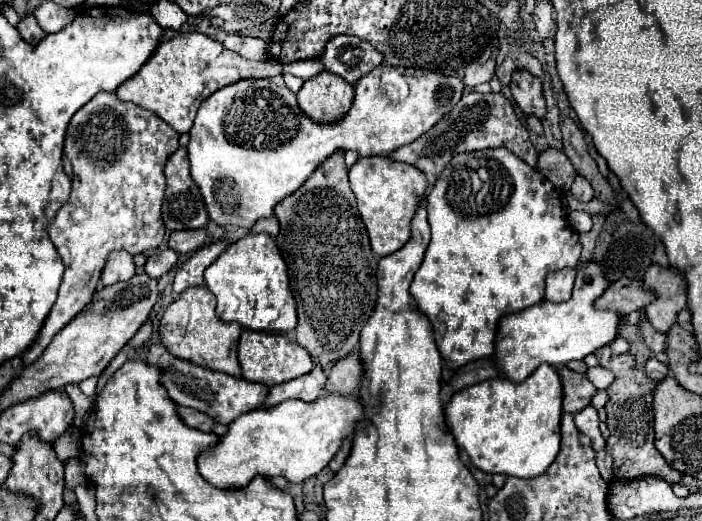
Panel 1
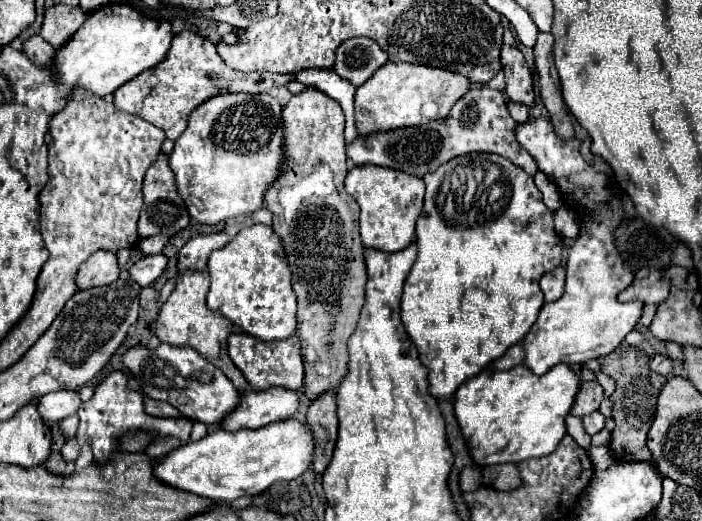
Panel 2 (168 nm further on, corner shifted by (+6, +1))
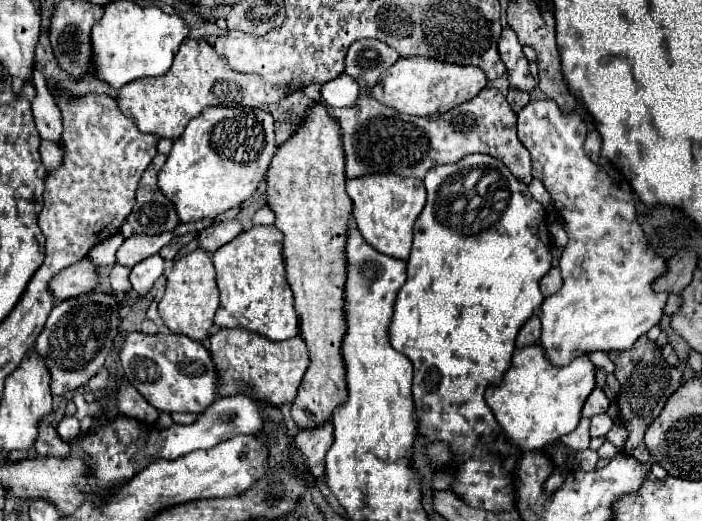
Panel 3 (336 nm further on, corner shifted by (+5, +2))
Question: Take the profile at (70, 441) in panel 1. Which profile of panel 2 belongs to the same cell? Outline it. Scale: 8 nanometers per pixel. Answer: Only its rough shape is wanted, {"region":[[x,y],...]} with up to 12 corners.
{"region":[[78,416],[60,422],[60,434],[66,440],[76,436]]}

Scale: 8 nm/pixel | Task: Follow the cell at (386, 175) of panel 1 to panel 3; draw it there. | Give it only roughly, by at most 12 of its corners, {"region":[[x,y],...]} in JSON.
{"region":[[347,181],[353,217],[379,253],[407,261],[425,185]]}

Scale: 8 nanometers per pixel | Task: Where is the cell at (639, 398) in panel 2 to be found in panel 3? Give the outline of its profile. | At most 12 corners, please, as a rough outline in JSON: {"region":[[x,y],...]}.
{"region":[[639,337],[609,351],[629,431],[623,453],[649,461],[643,435],[681,387],[681,367]]}

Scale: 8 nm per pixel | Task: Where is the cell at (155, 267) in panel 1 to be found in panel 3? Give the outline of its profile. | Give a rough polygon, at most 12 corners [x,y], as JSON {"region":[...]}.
{"region":[[151,255],[131,269],[131,285],[147,295],[163,275],[163,259]]}

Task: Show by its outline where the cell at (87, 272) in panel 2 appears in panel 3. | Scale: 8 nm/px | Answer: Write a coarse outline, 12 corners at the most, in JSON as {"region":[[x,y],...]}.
{"region":[[89,259],[57,273],[49,291],[57,301],[89,293],[97,267]]}

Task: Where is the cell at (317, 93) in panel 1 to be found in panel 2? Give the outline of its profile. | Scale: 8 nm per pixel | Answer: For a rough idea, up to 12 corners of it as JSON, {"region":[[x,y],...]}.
{"region":[[340,102],[282,110],[264,196],[298,296],[316,398],[348,372],[366,302]]}

